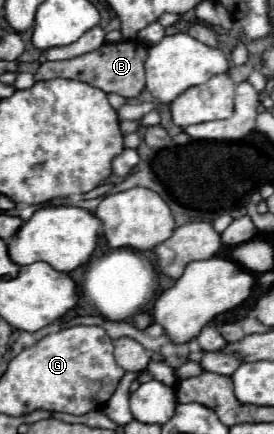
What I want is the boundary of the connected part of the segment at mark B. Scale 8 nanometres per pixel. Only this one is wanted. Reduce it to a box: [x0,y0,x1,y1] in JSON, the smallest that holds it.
[34,40,148,98]

